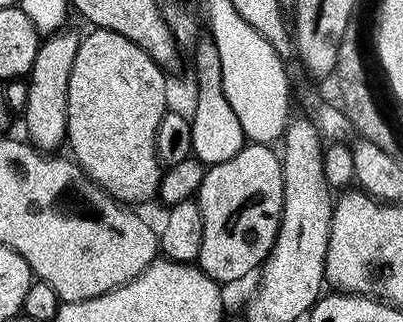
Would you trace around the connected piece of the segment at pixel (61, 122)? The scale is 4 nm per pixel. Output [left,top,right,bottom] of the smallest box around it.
[25,31,82,151]

